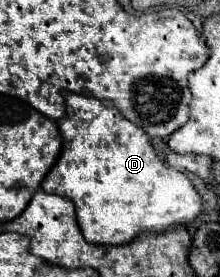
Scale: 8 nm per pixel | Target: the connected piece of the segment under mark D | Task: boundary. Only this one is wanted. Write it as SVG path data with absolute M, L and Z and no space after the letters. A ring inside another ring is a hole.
M63 93L63 97L67 103L67 115L57 121L61 133L61 153L41 183L41 189L45 193L69 197L75 203L79 227L89 243L123 245L143 231L165 231L171 225L189 225L201 213L201 197L189 177L163 165L141 127L125 119L115 107L101 105L95 97L79 93Z

